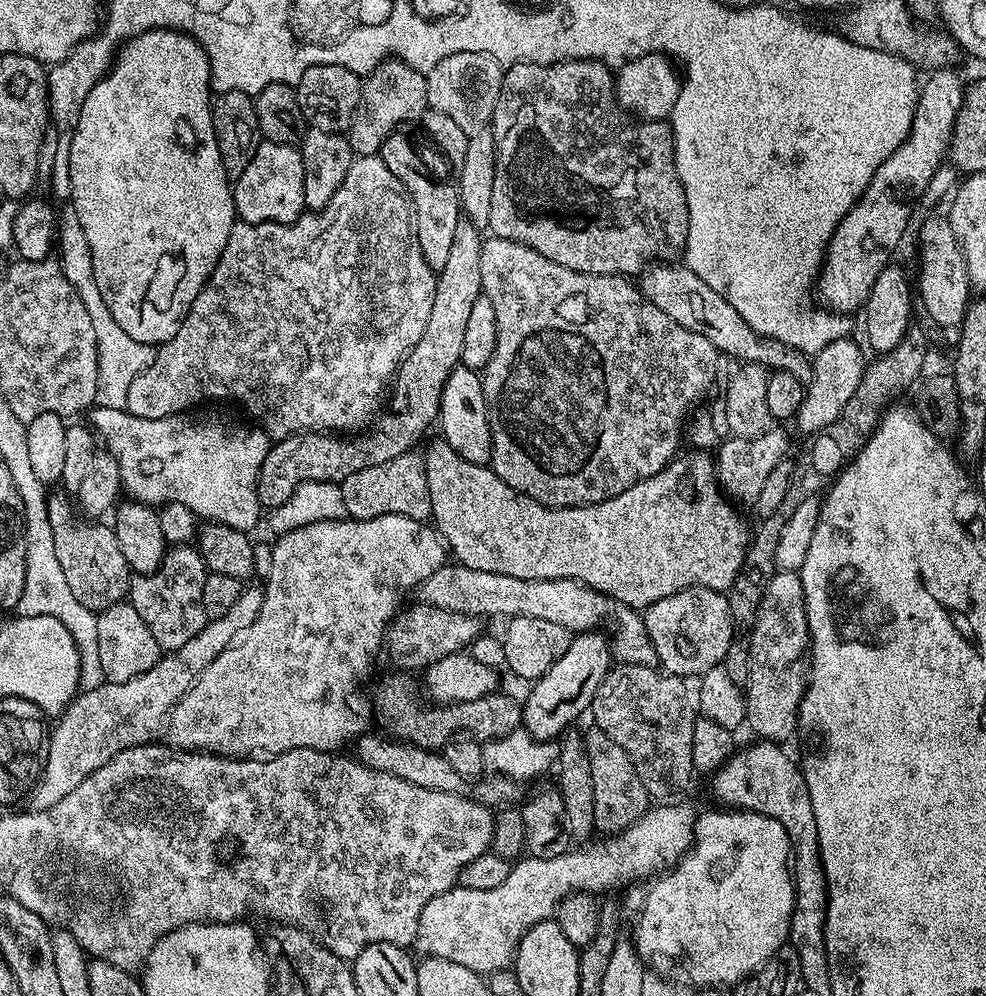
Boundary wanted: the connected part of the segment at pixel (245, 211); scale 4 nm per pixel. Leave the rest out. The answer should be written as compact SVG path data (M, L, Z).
M264 140L250 166L234 181L232 189L236 215L245 224L289 224L303 216L304 167L299 147Z

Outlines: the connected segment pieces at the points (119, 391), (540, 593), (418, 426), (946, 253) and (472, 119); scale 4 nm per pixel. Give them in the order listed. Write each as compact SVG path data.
M70 206L61 207L58 212L58 259L62 274L66 274L66 282L70 282L74 290L78 290L78 298L82 298L82 306L86 306L94 322L94 338L98 346L96 404L110 410L125 410L130 398L130 385L134 383L134 378L138 378L138 374L145 372L154 362L156 348L130 338L130 334L126 334L126 330L122 330L118 322L114 322L110 310L106 310L106 302L102 302L102 290L98 290L98 282L94 282L90 242L86 242L82 222L78 222L78 214Z
M445 562L430 578L420 583L419 603L429 604L442 610L461 612L467 616L529 616L546 618L567 628L573 634L591 632L601 627L603 620L612 623L610 643L612 655L621 664L657 663L656 651L646 634L643 615L637 609L627 608L612 596L599 592L576 580L523 580L506 574L486 574L486 570L470 570L470 566Z
M462 218L454 229L454 243L450 246L446 266L442 266L436 278L430 322L426 322L422 338L396 370L394 385L397 394L401 396L396 408L400 413L390 417L388 424L382 425L377 432L368 430L351 438L341 438L326 432L297 432L295 436L275 441L262 462L256 483L261 509L271 510L282 506L282 502L286 502L286 498L290 498L290 494L302 486L302 482L339 482L358 470L378 466L409 451L413 447L412 439L422 435L431 424L433 427L437 423L446 378L450 378L454 369L461 367L460 355L466 322L474 311L474 302L478 302L483 291L482 232L469 220Z
M947 215L932 216L920 228L920 288L918 284L918 300L924 303L924 312L940 328L955 329L960 319L968 311L970 303L970 285L968 281L967 266L963 251L960 249L959 239L951 229L951 222Z
M484 52L450 54L426 74L428 106L434 110L442 110L442 114L449 116L463 132L471 134L482 130L491 125L504 74L505 69L498 61Z

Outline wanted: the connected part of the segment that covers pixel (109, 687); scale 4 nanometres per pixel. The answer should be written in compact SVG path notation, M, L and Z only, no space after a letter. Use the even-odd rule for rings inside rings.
M241 587L238 602L222 614L222 618L209 620L206 627L198 630L190 642L178 646L178 650L164 652L160 661L146 674L130 678L130 682L107 682L83 689L76 699L64 709L55 721L56 729L52 737L47 737L46 752L42 760L42 771L36 781L36 787L30 793L30 804L35 810L46 810L62 802L66 794L72 793L77 786L82 786L94 770L106 766L122 750L133 748L136 744L147 744L153 739L156 731L161 731L166 717L172 707L184 697L194 685L197 678L226 650L237 638L243 637L247 628L254 626L258 610L264 605L263 587Z

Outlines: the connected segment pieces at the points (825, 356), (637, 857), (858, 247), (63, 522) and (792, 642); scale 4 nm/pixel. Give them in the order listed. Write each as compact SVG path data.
M843 336L828 348L815 353L812 360L812 381L806 385L804 401L794 417L794 424L802 431L810 432L809 434L823 433L842 414L843 408L862 381L866 357L864 358L865 349L861 348L852 338Z
M676 802L661 803L664 804L661 808L649 807L630 827L581 847L584 848L581 852L569 850L558 858L528 856L517 859L512 864L510 874L506 874L506 882L501 882L490 890L470 890L457 886L449 892L438 894L438 898L430 898L418 918L415 951L420 951L421 957L449 959L450 962L466 966L479 974L487 974L492 967L504 968L507 964L509 967L516 959L516 947L520 945L520 939L526 934L526 930L530 930L530 926L538 922L553 919L556 907L571 892L601 894L600 892L608 892L611 888L624 888L635 880L647 881L667 872L688 853L696 835L698 808L692 804L672 803Z
M941 68L929 76L932 77L925 84L923 81L916 97L916 109L908 137L902 142L902 146L898 146L898 150L894 150L894 154L890 154L890 158L886 158L886 162L882 162L882 166L878 166L872 181L864 188L864 193L853 203L852 209L844 215L844 219L836 225L834 234L828 239L814 292L815 295L820 295L819 303L825 309L837 314L856 314L863 309L874 286L874 280L878 278L878 274L882 274L887 264L893 263L895 256L892 255L908 228L912 207L917 207L924 190L933 187L935 180L932 179L935 178L940 163L943 160L945 163L948 156L948 143L952 140L954 122L964 101L966 84L965 81L960 81L959 74L952 68Z
M53 491L48 498L50 530L54 530L54 554L58 554L62 574L66 574L66 582L74 598L78 598L78 602L91 612L99 614L127 597L130 569L122 555L122 546L118 546L115 527L108 525L107 528L104 522L89 522L84 518L76 521L73 501L63 491L60 492Z
M777 571L768 578L762 594L761 605L757 608L756 620L752 624L749 652L749 678L743 685L744 706L747 727L757 732L757 737L768 742L788 742L797 735L800 722L800 703L808 689L810 675L810 637L808 635L808 611L804 587L799 572Z

